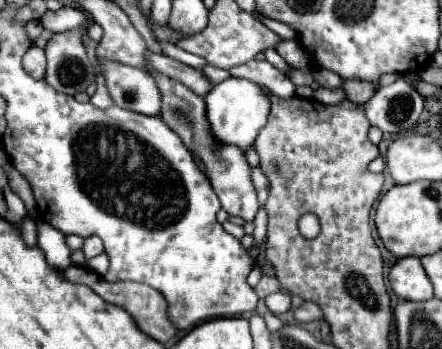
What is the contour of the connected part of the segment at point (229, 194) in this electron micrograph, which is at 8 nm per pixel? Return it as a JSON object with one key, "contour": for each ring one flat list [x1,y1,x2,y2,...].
{"contour":[[159,72,155,74,155,82,157,88,161,90,161,110,159,110,159,118,177,132,177,136,183,140,185,148,193,154,199,156,205,174,215,190,215,194,219,196,221,208,229,214,229,216,239,216,245,222,251,222,259,210,259,202,257,202,257,192,253,190,253,182,251,182,251,166,247,164,245,152,239,146,233,144,223,144,217,142,217,138,213,138,209,120,205,116,205,100,197,94,193,94,187,86,183,86,181,82,163,76]]}

